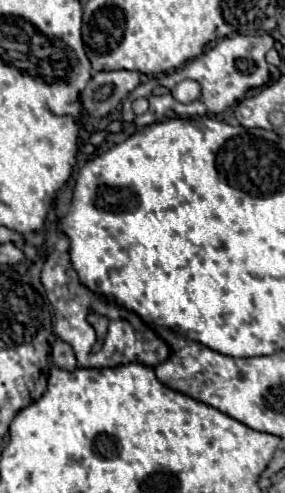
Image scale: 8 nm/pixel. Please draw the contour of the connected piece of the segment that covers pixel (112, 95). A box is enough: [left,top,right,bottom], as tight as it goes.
[81,70,139,116]

